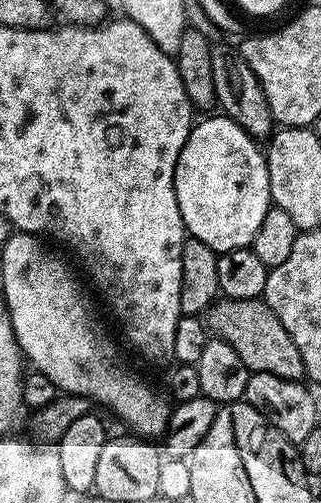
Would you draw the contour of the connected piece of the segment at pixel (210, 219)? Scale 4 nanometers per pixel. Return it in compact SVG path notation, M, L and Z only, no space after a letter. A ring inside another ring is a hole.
M208 115L193 124L190 135L178 155L174 171L174 187L185 230L206 243L217 254L251 246L262 215L270 208L272 192L268 178L268 163L257 142L236 121L227 115Z

